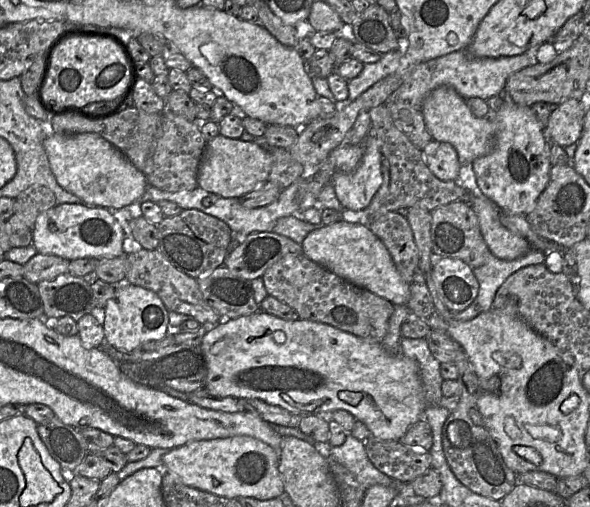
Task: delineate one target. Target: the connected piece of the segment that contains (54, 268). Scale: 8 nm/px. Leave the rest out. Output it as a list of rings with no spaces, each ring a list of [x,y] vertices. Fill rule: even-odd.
[[[38,253],[23,265],[23,277],[36,284],[41,281],[51,281],[68,273],[69,262],[55,255]]]

